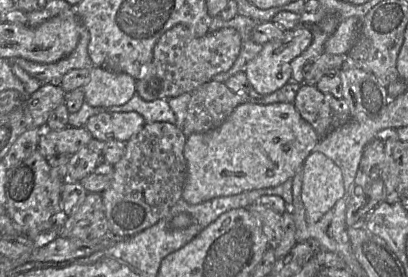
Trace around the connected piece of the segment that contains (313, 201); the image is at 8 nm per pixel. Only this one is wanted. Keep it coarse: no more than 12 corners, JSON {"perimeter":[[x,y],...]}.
{"perimeter":[[321,152],[303,162],[301,199],[310,223],[344,194],[340,168]]}

